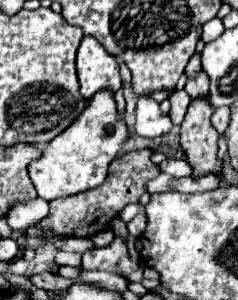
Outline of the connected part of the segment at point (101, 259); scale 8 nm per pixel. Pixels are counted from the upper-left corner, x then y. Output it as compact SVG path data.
M122 238L114 240L108 248L94 248L86 252L86 256L82 258L82 264L84 264L84 270L116 272L126 276L130 282L142 282L144 262L132 260L128 256L128 248Z

